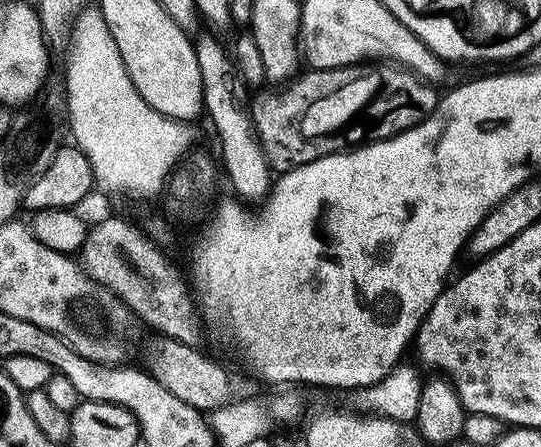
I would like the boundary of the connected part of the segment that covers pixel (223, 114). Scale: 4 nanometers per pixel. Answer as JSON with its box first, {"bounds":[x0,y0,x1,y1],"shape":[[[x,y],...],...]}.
{"bounds":[195,34,271,201],"shape":[[[198,34],[195,39],[199,77],[203,85],[203,111],[206,116],[209,114],[209,119],[217,130],[217,139],[221,142],[220,162],[223,164],[224,174],[225,171],[229,174],[230,185],[238,191],[236,194],[242,200],[261,201],[271,190],[271,172],[268,161],[261,151],[261,144],[254,134],[252,117],[249,113],[251,95],[237,74],[237,67],[227,47],[217,40],[220,38],[216,34],[208,34]]]}

